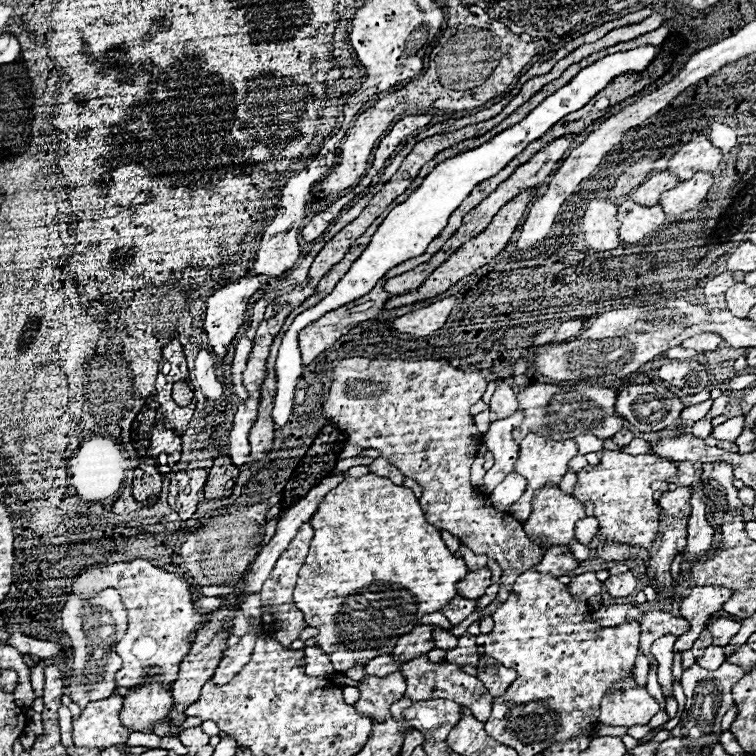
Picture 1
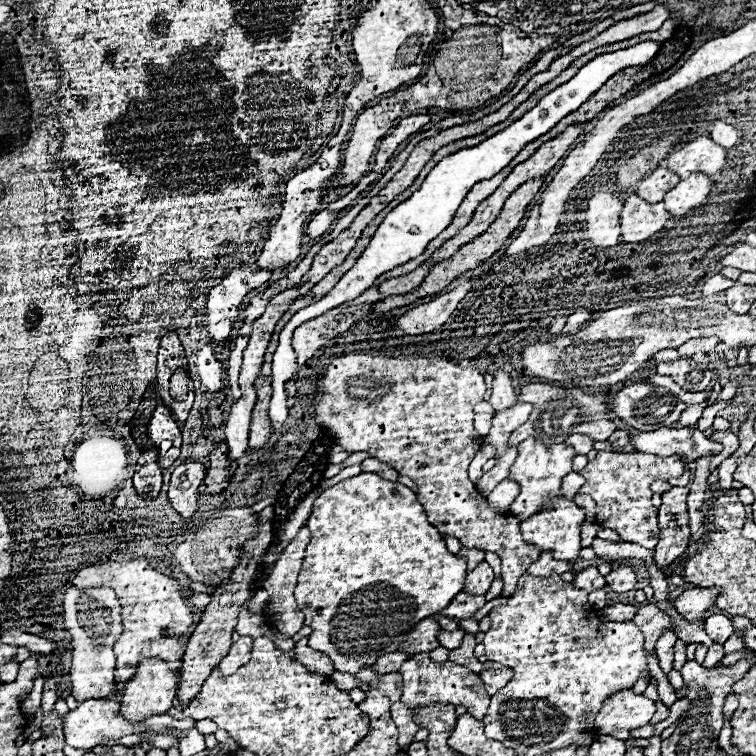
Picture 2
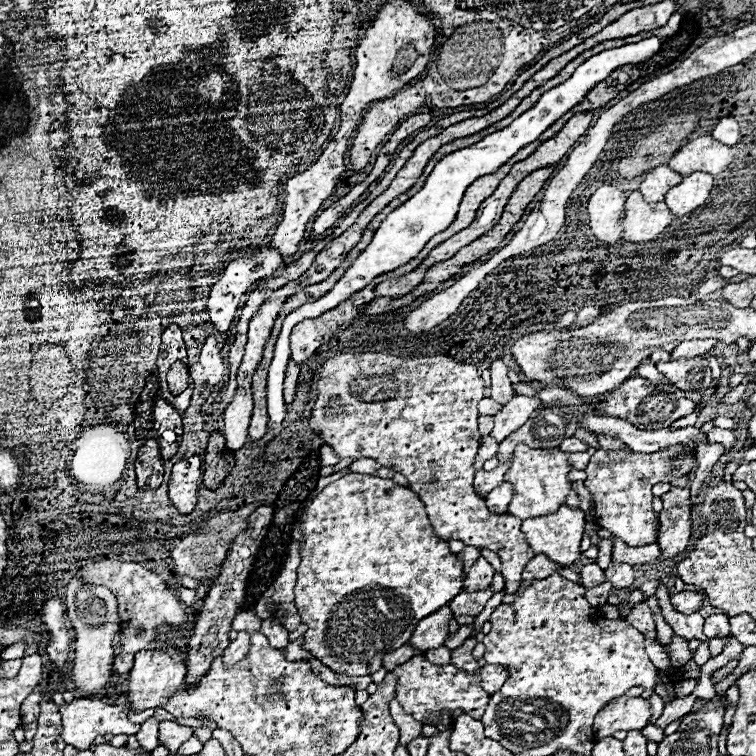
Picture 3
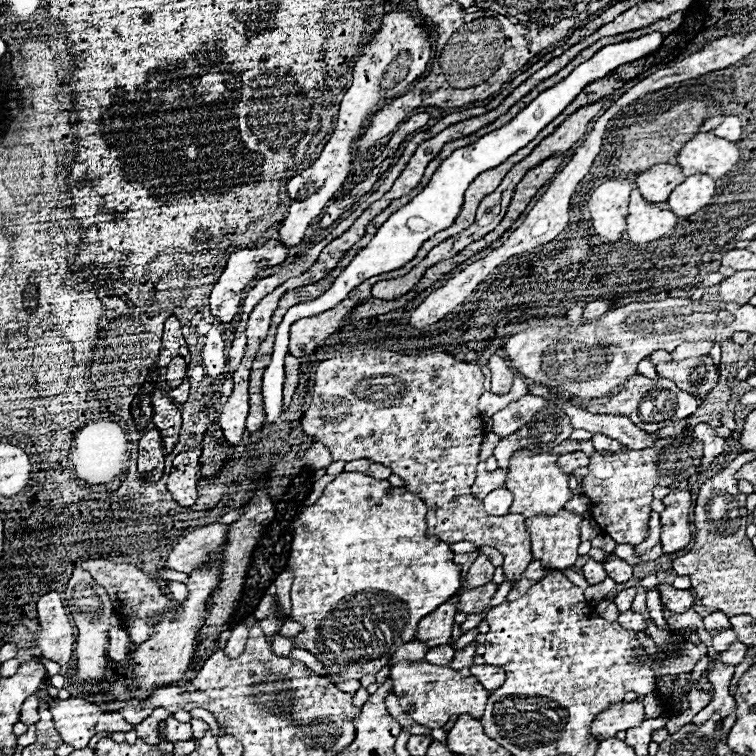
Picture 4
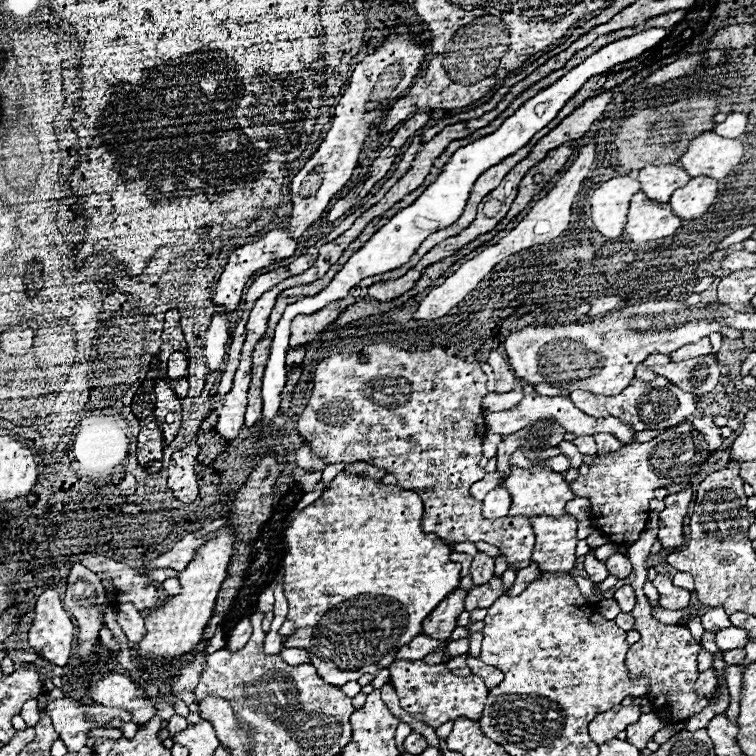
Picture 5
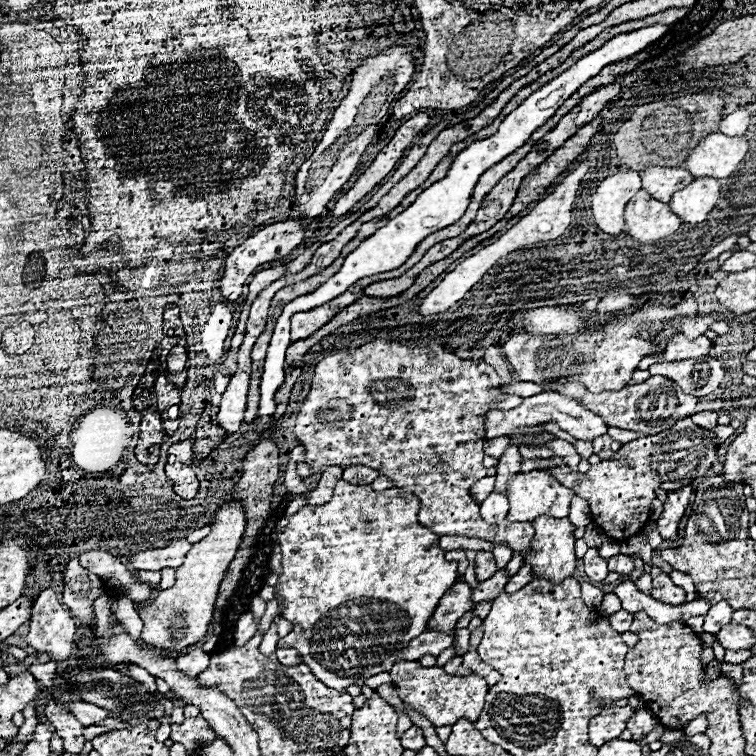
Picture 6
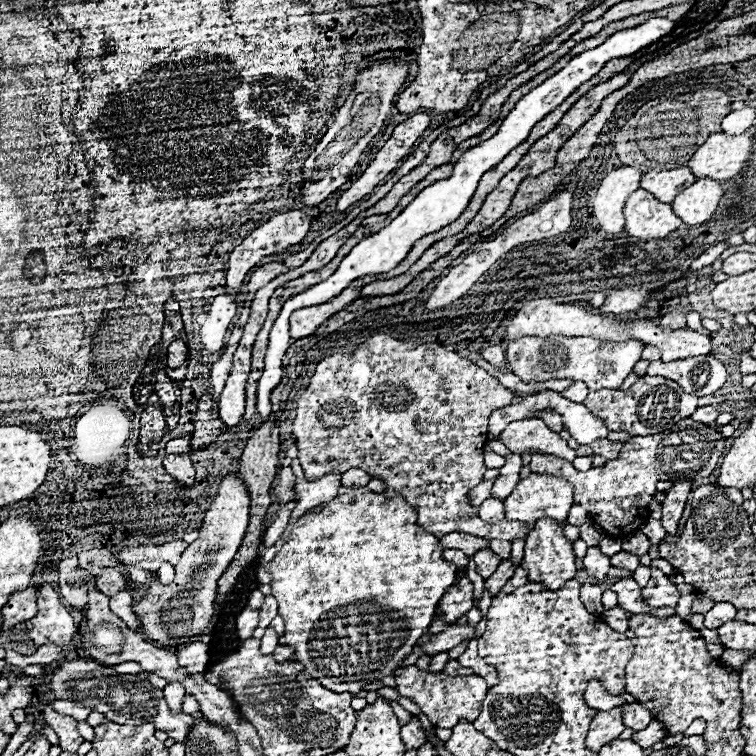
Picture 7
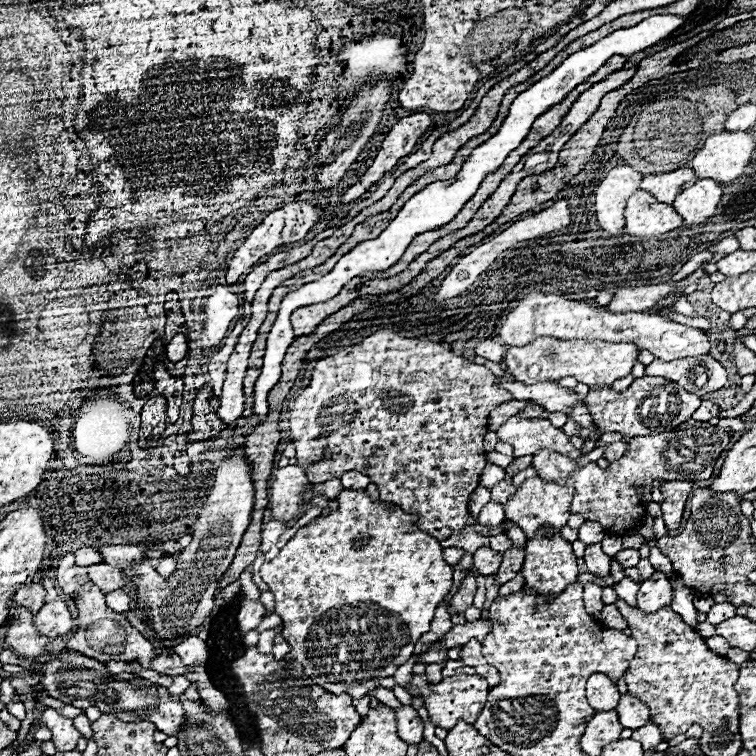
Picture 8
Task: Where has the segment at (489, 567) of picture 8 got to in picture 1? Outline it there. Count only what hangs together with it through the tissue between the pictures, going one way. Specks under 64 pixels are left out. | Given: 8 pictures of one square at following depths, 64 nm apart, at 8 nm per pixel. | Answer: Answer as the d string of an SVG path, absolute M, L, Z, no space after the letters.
M486 566L480 570L468 572L468 576L458 582L458 594L466 596L466 598L480 598L486 592L486 588L492 584L490 576L492 574Z

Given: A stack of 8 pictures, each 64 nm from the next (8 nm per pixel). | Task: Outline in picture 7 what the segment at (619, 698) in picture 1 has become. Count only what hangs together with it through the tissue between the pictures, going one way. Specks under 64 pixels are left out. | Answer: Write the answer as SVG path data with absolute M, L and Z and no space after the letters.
M614 708L610 712L598 712L592 722L586 736L586 748L592 752L598 752L604 744L610 740L616 740L626 726L622 724L622 710Z

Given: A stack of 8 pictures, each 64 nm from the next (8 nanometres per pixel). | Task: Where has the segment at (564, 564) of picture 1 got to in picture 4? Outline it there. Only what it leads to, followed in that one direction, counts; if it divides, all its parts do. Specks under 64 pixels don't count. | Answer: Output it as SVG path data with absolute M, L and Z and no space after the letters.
M532 560L530 566L522 572L522 580L524 582L534 582L534 580L542 580L542 576L548 572L548 568L542 568L542 564L538 564L538 560Z

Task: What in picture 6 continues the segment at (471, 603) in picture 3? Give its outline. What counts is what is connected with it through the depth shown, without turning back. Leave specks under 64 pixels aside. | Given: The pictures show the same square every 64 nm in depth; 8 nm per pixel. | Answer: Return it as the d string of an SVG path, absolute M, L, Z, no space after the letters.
M502 568L492 578L480 582L480 586L472 590L472 602L478 604L478 602L484 602L484 600L488 600L488 602L494 600L502 592L506 582L508 582L508 574L506 574L506 568Z

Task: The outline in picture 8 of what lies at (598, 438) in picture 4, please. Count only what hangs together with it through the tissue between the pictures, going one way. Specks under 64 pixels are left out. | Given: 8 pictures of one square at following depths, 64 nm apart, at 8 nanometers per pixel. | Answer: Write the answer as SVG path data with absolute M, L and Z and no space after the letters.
M614 442L614 444L608 444L608 446L606 446L604 458L606 458L608 462L614 462L614 460L618 460L624 452L626 452L626 442Z

